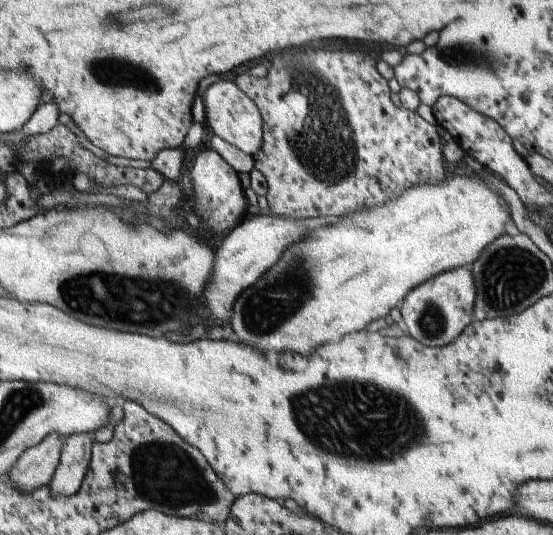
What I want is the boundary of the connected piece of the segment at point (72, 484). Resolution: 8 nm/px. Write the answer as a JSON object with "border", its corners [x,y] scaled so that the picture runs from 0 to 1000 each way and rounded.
{"border":[[[166,807],[128,811],[121,817],[108,865],[89,903],[98,920],[125,929],[143,918],[166,858],[170,828]]]}

